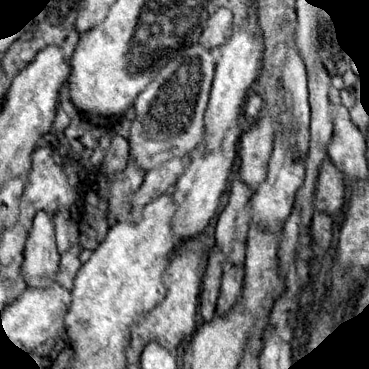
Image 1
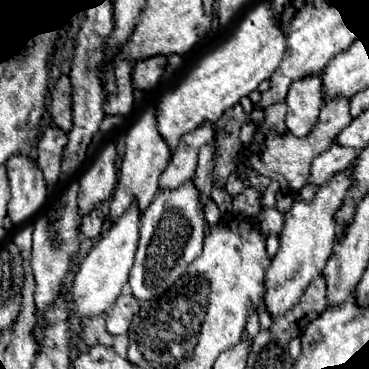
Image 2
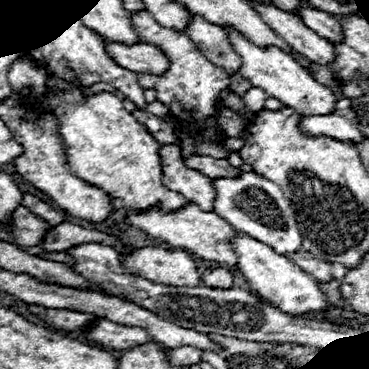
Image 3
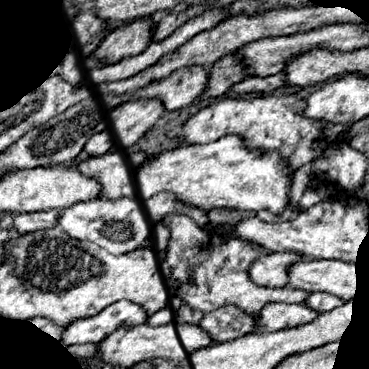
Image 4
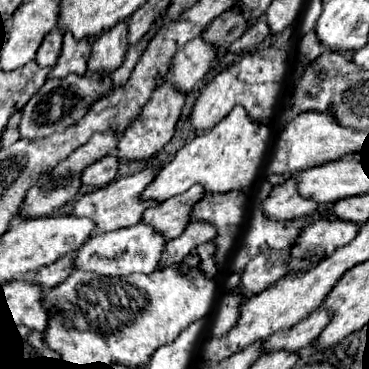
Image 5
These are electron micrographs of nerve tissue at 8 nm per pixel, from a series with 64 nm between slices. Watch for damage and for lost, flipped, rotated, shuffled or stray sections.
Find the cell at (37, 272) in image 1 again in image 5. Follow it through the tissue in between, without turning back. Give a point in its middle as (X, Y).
(287, 204)

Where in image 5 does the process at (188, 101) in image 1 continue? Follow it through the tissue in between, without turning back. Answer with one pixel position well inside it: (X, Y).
(136, 249)

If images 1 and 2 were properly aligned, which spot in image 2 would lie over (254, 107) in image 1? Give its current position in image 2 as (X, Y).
(93, 227)

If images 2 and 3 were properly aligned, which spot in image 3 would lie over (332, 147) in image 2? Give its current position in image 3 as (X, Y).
(174, 28)

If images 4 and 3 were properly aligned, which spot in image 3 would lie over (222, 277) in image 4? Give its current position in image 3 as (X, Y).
(195, 90)

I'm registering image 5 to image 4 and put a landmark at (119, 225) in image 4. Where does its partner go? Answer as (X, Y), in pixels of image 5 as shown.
(138, 244)

